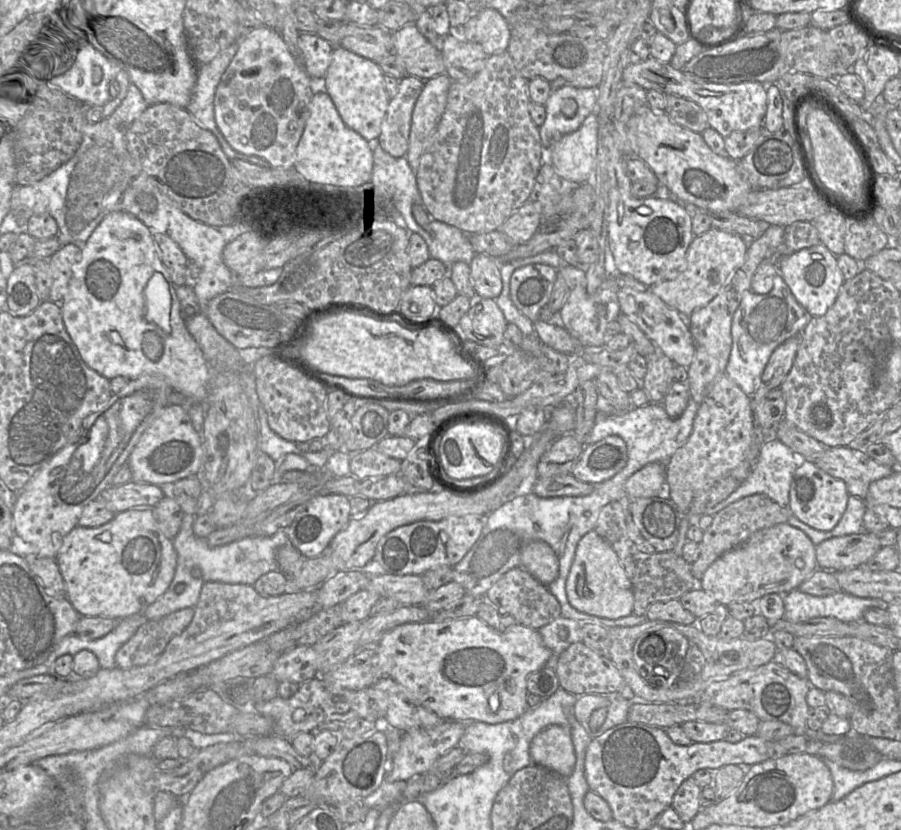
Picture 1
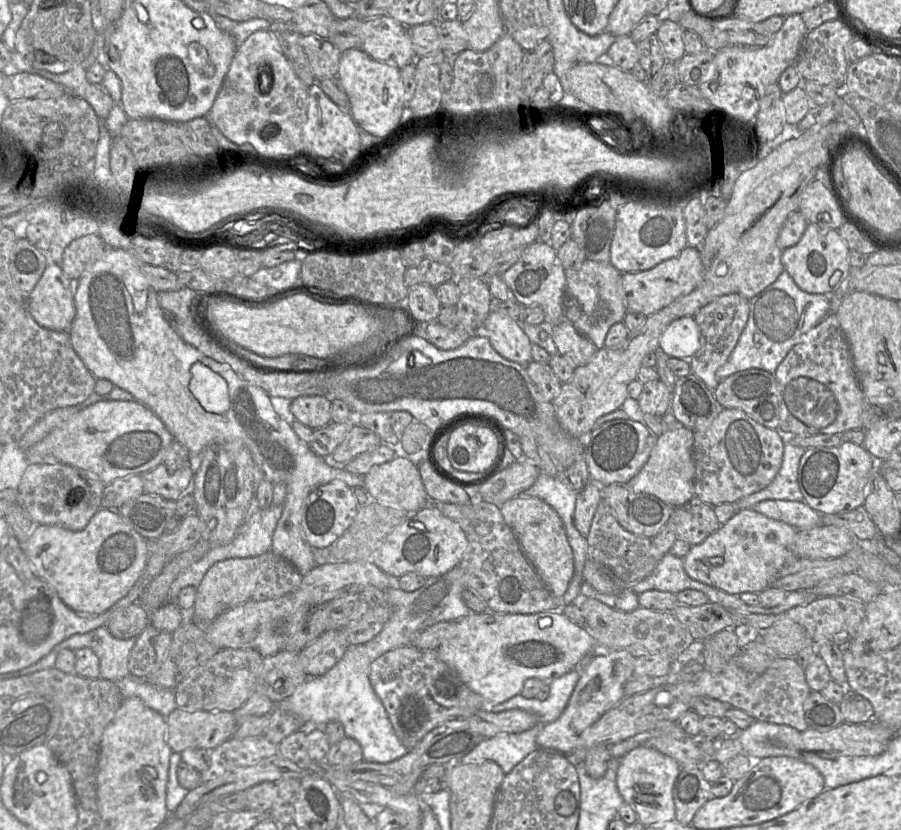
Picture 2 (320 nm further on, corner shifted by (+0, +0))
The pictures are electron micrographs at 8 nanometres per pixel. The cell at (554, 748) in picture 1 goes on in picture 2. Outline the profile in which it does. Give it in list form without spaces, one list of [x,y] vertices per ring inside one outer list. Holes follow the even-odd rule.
[[[623,649],[595,656],[580,675],[561,716],[545,725],[537,735],[538,749],[552,750],[568,756],[576,747],[582,732],[625,698],[624,685],[633,676],[635,661],[636,658]]]

